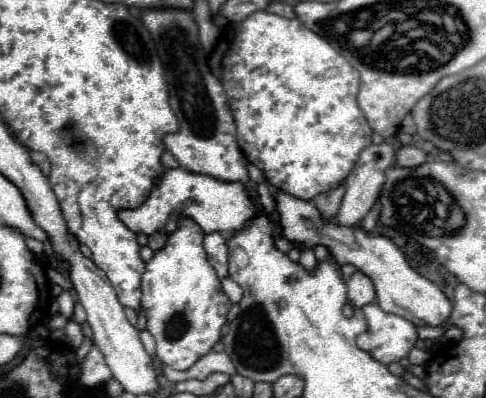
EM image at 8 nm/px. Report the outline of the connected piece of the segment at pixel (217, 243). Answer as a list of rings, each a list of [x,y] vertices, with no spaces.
[[[208,233],[204,237],[204,249],[218,273],[218,277],[228,277],[228,247],[222,233]]]

